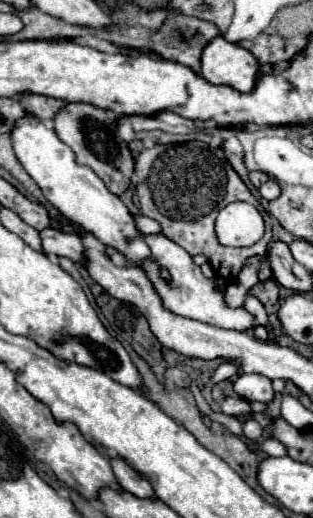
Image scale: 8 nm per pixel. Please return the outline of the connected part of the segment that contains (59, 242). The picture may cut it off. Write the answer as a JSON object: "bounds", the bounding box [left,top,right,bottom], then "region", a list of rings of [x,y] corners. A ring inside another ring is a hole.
{"bounds":[40,228,82,262],"region":[[[44,228],[40,230],[42,238],[42,250],[46,256],[66,256],[74,262],[82,262],[82,240],[76,234],[62,234],[56,228]]]}

